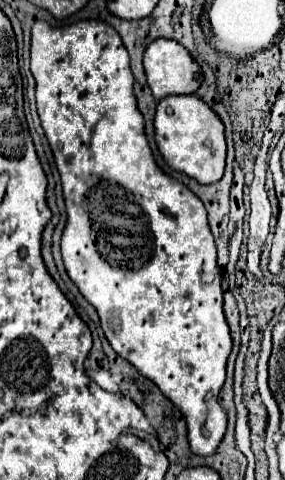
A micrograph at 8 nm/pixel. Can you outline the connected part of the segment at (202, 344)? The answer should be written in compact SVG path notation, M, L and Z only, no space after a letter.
M36 21L32 27L32 49L30 49L30 71L36 79L36 105L42 129L46 133L46 139L54 151L56 167L60 171L62 187L64 187L64 199L66 199L66 211L68 211L68 223L62 235L62 259L66 265L66 271L70 279L78 285L80 293L96 307L102 323L102 331L106 339L110 341L112 349L126 361L130 361L144 377L154 381L158 389L178 407L178 411L186 419L188 427L188 443L192 453L196 455L212 455L222 441L226 433L226 413L218 405L218 393L226 379L226 359L232 349L230 329L222 313L222 287L220 287L220 271L216 265L216 245L208 227L206 209L200 203L200 199L180 181L168 177L154 161L150 145L144 135L144 121L136 107L134 97L134 77L130 73L128 65L128 51L120 39L120 35L102 21L80 21L66 27L50 27L46 21Z

